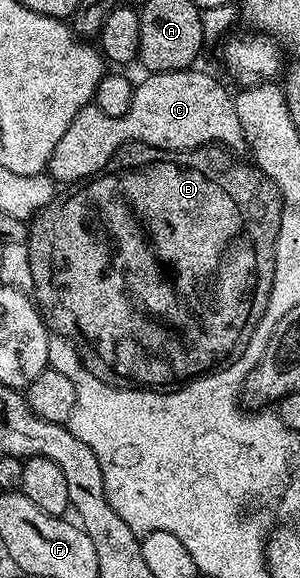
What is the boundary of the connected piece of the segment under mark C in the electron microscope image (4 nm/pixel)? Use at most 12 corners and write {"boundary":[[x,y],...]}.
{"boundary":[[195,70],[148,74],[129,113],[69,121],[47,171],[90,179],[130,142],[244,146],[232,92]]}

